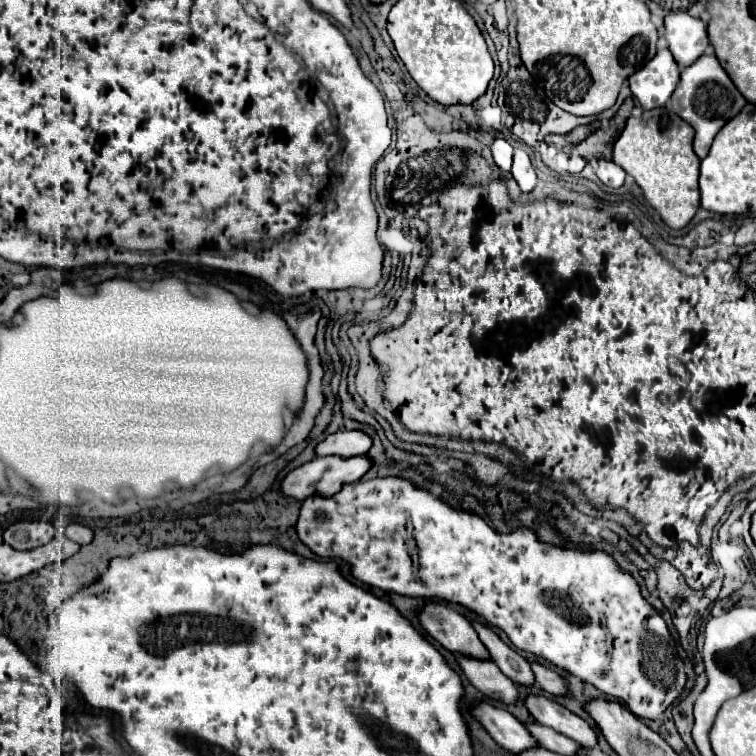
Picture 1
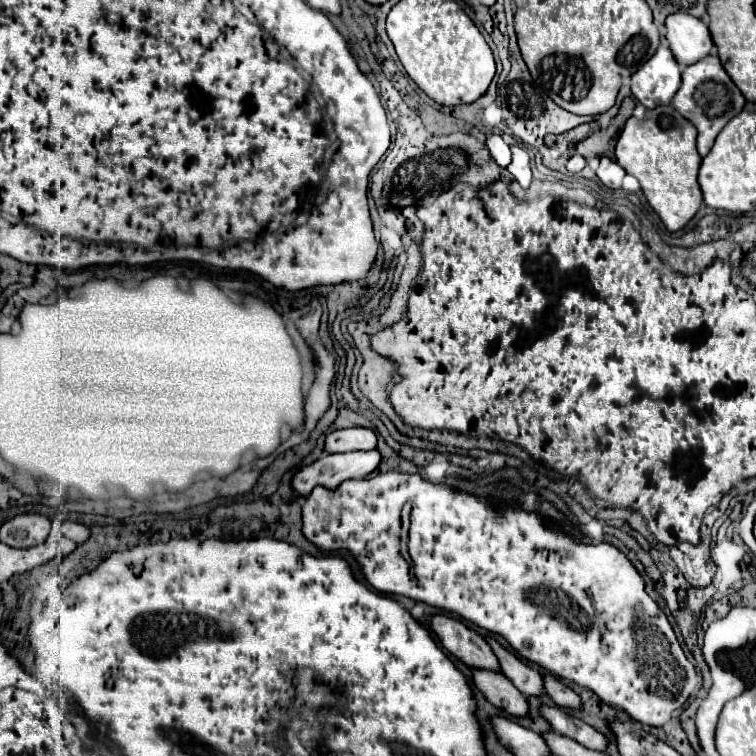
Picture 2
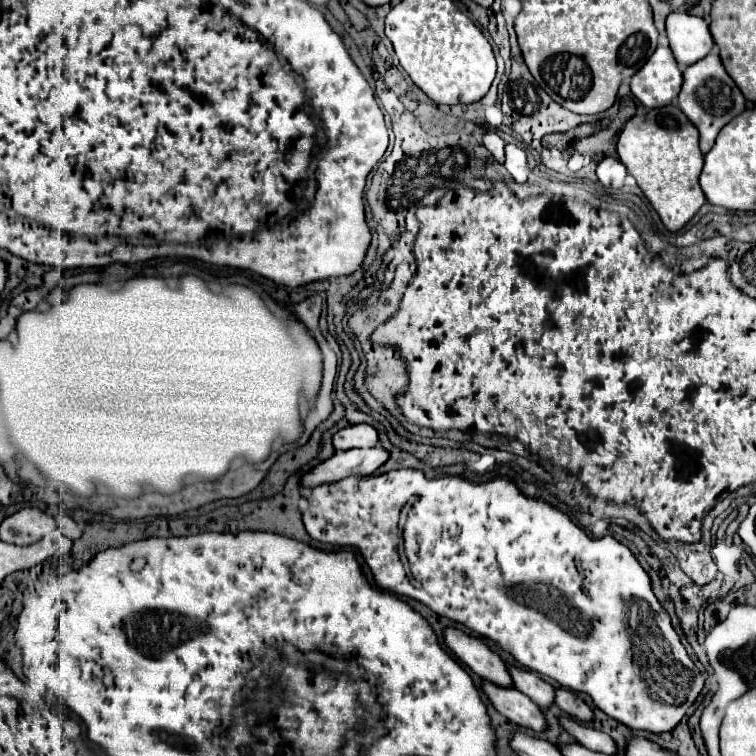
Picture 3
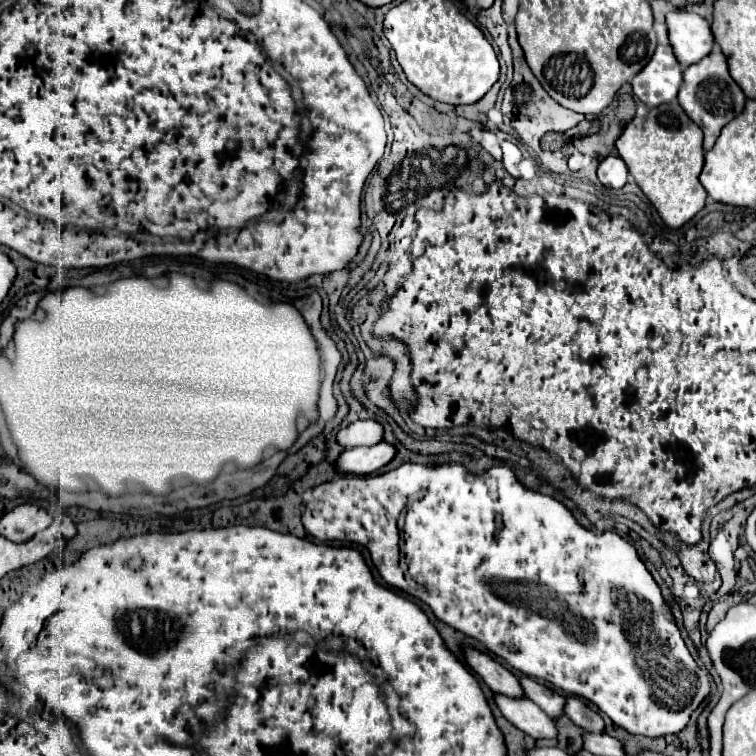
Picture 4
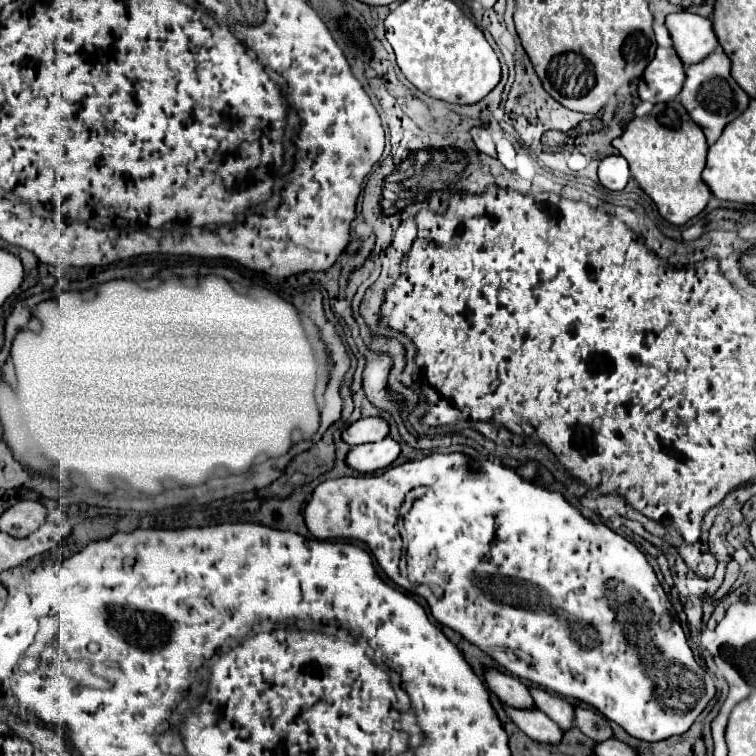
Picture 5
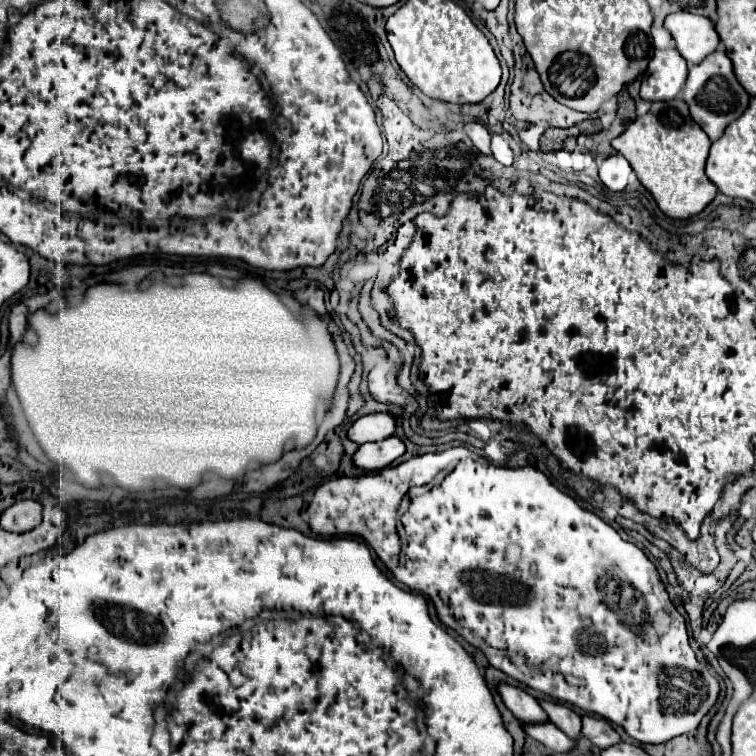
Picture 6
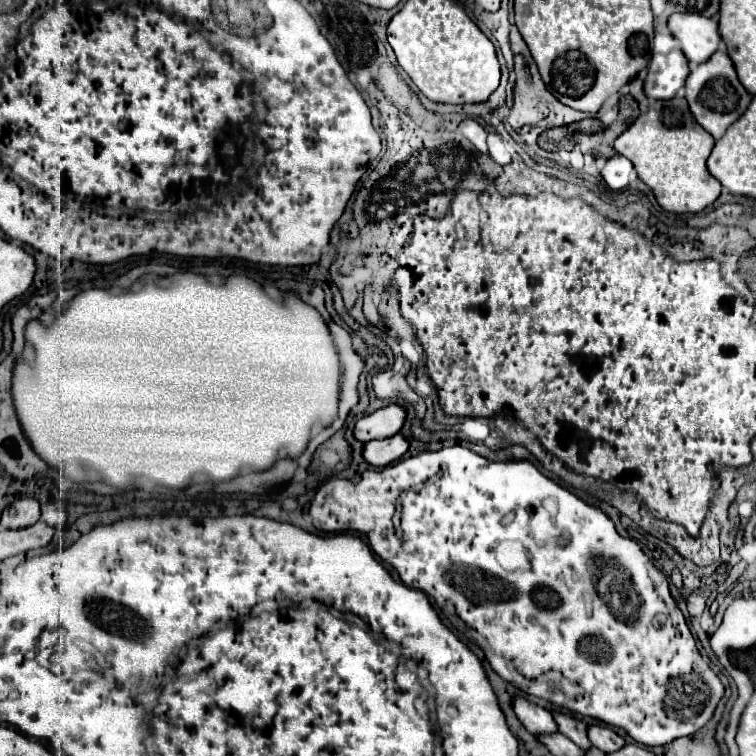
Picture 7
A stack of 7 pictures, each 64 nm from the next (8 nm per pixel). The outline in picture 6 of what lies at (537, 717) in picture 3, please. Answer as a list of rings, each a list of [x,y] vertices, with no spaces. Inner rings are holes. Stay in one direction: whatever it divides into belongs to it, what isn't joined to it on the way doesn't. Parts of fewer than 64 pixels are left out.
[[[548,722],[548,724],[522,724],[522,726],[528,736],[538,740],[540,744],[544,744],[552,752],[568,752],[574,746],[574,742],[560,728],[556,728],[556,724],[552,724],[552,722]]]

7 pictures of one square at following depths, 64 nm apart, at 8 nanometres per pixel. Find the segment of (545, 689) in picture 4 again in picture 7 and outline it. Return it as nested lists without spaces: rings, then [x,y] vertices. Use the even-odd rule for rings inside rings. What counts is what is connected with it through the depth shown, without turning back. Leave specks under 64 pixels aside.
[[[552,712],[552,716],[554,716],[556,724],[558,724],[558,730],[564,736],[568,736],[570,740],[574,740],[582,750],[588,750],[592,746],[588,736],[586,736],[586,724],[582,720],[578,720],[578,718],[574,718],[574,716],[566,714],[566,712]]]

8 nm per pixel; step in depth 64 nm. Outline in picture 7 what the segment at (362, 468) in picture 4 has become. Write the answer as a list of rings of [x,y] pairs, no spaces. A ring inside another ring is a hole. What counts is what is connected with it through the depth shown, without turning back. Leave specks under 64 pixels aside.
[[[396,434],[384,440],[372,440],[364,444],[362,456],[370,466],[382,468],[400,460],[406,454],[406,450],[408,450],[408,440],[402,434]]]

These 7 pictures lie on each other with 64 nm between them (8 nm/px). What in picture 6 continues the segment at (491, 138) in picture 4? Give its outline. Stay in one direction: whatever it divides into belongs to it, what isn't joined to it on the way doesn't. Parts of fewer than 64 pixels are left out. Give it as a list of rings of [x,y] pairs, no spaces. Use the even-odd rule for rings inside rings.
[[[470,122],[464,126],[464,132],[470,136],[470,140],[474,142],[474,146],[482,152],[482,154],[492,154],[490,152],[490,132],[478,124],[478,122]]]

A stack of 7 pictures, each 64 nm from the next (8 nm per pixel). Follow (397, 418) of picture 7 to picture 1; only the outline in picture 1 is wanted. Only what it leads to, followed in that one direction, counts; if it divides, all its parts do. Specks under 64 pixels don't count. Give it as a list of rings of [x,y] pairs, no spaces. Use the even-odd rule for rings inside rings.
[[[350,430],[350,432],[330,434],[314,448],[314,452],[316,456],[350,458],[350,456],[364,456],[370,450],[370,446],[372,446],[372,440],[364,432]]]

